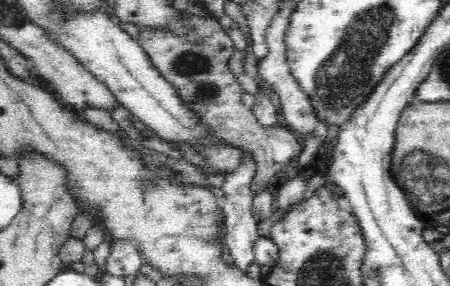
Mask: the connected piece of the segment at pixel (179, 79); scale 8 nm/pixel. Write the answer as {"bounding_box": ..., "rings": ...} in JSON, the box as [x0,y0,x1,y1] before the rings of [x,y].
{"bounding_box":[137,16,304,196],"rings":[[[195,16],[191,20],[195,24],[195,32],[187,38],[187,42],[183,38],[171,38],[175,35],[165,30],[143,27],[138,27],[141,37],[137,42],[159,73],[175,87],[185,107],[199,115],[217,140],[244,147],[253,156],[256,173],[250,184],[251,196],[257,196],[265,190],[274,191],[277,174],[301,154],[304,148],[302,138],[289,130],[282,120],[269,128],[263,128],[257,123],[252,107],[248,108],[241,103],[241,94],[244,92],[241,85],[235,82],[232,74],[227,74],[227,58],[233,54],[234,48],[231,38],[223,34],[217,22],[199,20]]]}

